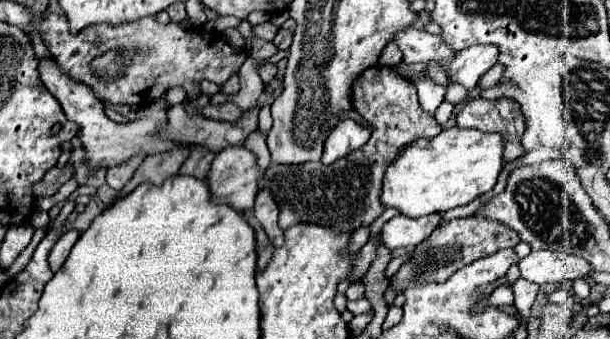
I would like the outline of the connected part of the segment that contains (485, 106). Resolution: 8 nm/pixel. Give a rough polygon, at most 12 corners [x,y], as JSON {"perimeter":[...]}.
{"perimeter":[[471,99],[457,125],[501,133],[505,161],[525,155],[513,99]]}

